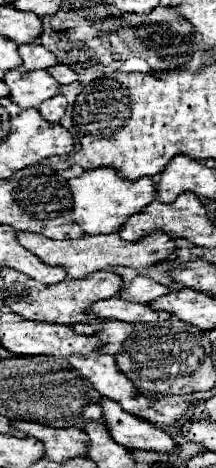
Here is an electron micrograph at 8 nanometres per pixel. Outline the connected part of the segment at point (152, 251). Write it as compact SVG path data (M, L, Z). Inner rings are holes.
M16 232L16 240L36 254L44 264L48 266L60 266L66 270L68 278L84 278L90 272L96 270L112 270L116 266L132 266L132 268L144 268L156 262L162 262L166 258L174 256L176 244L172 238L164 232L150 232L138 242L124 242L118 234L84 234L82 238L76 240L52 240L42 234L32 234L32 232Z

